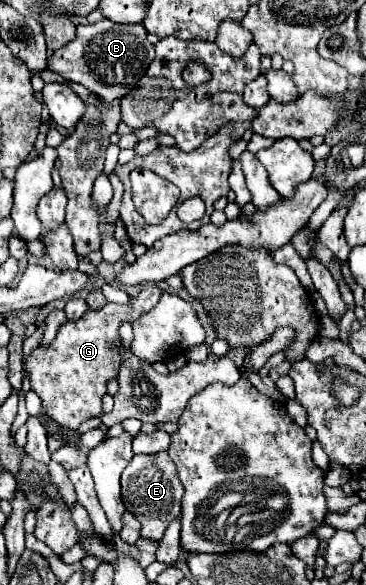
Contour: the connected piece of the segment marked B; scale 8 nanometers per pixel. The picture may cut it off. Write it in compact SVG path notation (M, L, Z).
M101 20L95 24L79 24L75 38L61 50L53 52L47 68L67 80L83 84L87 90L109 104L123 98L127 92L131 92L133 86L137 86L153 58L155 50L153 44L147 40L145 26Z

